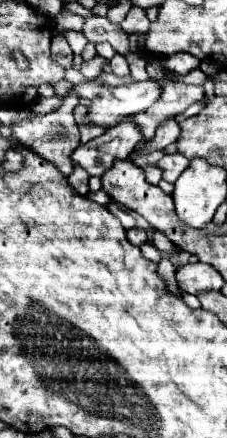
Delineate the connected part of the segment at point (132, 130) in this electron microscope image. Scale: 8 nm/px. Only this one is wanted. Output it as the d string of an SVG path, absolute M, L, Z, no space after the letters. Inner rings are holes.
M124 120L122 124L106 130L102 136L78 146L72 160L80 164L90 176L102 176L114 158L128 158L140 140L140 130L136 124Z

